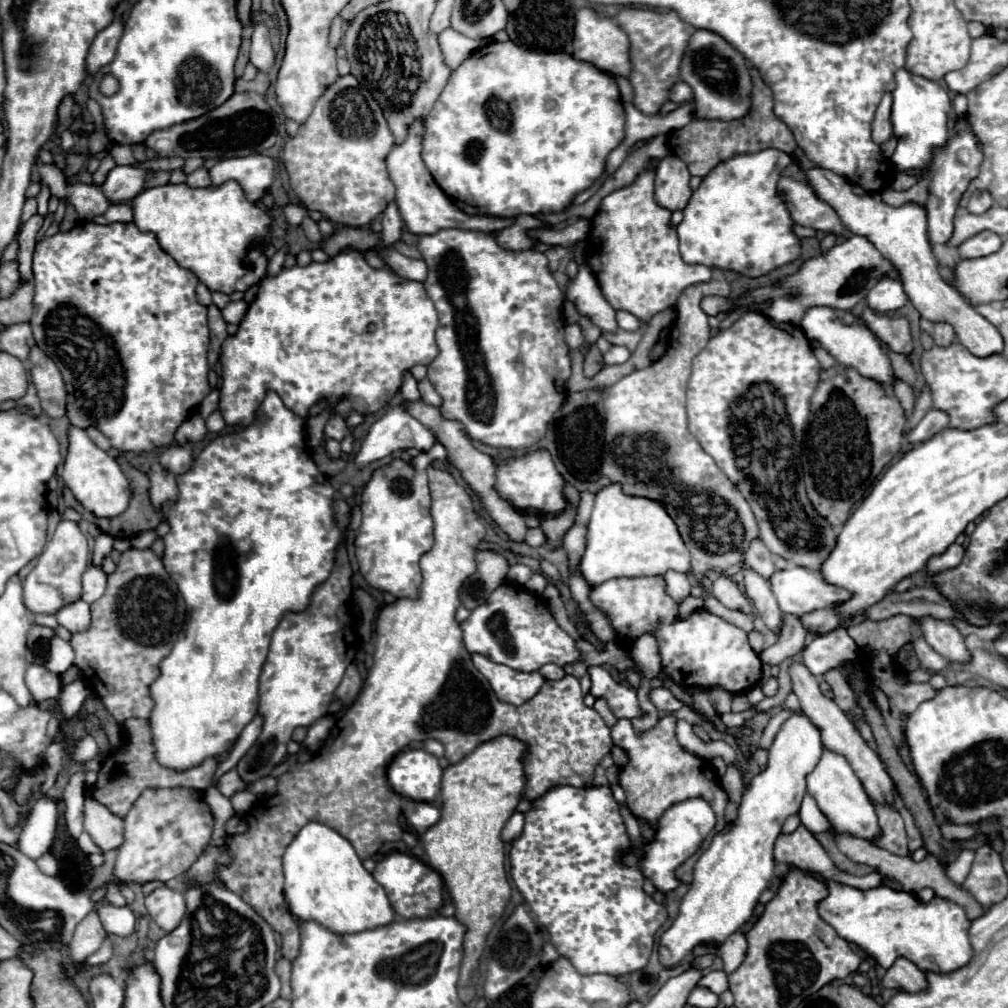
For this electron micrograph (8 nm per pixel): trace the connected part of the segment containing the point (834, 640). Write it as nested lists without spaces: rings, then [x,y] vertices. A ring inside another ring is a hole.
[[[844,627],[828,635],[818,635],[802,651],[806,667],[816,677],[822,677],[826,671],[838,667],[842,661],[854,661],[856,657],[858,657],[858,645]]]

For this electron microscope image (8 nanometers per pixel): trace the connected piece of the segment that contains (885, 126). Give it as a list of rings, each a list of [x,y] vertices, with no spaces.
[[[886,93],[876,109],[876,117],[872,123],[872,139],[874,143],[882,145],[886,143],[894,133],[892,133],[892,121],[890,121],[890,111],[892,111],[892,95]]]

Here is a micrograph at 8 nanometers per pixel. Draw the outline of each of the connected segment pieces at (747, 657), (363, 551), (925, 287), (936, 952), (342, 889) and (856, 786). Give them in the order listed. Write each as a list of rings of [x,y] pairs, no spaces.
[[[660,575],[610,579],[592,587],[590,601],[606,613],[616,631],[616,643],[624,651],[630,651],[644,633],[656,637],[662,671],[682,687],[720,687],[738,695],[750,691],[762,679],[762,661],[750,647],[748,633],[706,609],[696,609],[688,619],[678,619],[678,603],[666,593],[666,581]]]
[[[436,445],[428,453],[414,457],[412,465],[396,459],[388,467],[374,471],[362,493],[362,525],[354,541],[356,561],[362,577],[376,589],[394,595],[396,599],[418,599],[420,593],[420,557],[434,545],[432,515],[430,515],[430,489],[426,467],[434,459],[444,459],[446,451]]]
[[[814,167],[804,171],[804,183],[812,187],[812,191],[826,203],[834,207],[844,227],[856,235],[868,237],[876,249],[886,255],[898,267],[902,275],[902,285],[906,295],[910,297],[912,305],[920,311],[920,315],[928,321],[944,321],[950,323],[958,335],[958,341],[972,353],[972,355],[992,355],[1002,351],[1002,335],[998,329],[988,323],[982,315],[974,311],[970,303],[964,301],[964,297],[948,285],[940,273],[938,273],[938,261],[932,255],[932,247],[926,233],[926,211],[922,205],[908,201],[902,207],[890,207],[882,203],[880,195],[854,195],[850,181],[842,179],[830,169]]]
[[[826,881],[826,885],[830,895],[818,907],[822,919],[830,923],[842,939],[856,943],[872,955],[884,969],[890,969],[898,957],[906,957],[924,973],[950,973],[970,961],[970,921],[964,909],[956,903],[946,903],[946,899],[938,897],[930,903],[920,903],[916,895],[894,891],[884,885],[868,891],[840,885],[836,881]]]
[[[308,823],[304,825],[294,841],[286,847],[284,853],[284,895],[290,905],[290,911],[296,915],[300,921],[314,921],[326,927],[328,931],[336,935],[346,935],[346,933],[358,933],[366,929],[376,929],[378,925],[390,925],[394,923],[394,909],[392,903],[388,901],[388,895],[382,885],[374,881],[374,877],[362,867],[362,861],[358,859],[354,847],[334,829],[322,825],[322,823]]]
[[[824,749],[824,755],[816,769],[808,775],[808,793],[814,797],[820,811],[828,817],[834,831],[846,833],[852,837],[860,837],[866,841],[876,841],[882,837],[882,829],[878,825],[878,815],[874,809],[874,803],[868,799],[866,791],[862,789],[862,783],[854,775],[852,767],[842,755],[836,755],[828,749]]]

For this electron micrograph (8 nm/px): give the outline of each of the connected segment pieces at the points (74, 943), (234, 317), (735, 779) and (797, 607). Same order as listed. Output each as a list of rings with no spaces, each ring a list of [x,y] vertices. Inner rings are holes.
[[[96,911],[88,913],[76,927],[74,931],[74,937],[70,941],[70,957],[74,963],[82,963],[88,955],[92,955],[100,943],[104,941],[106,937],[106,931],[100,923],[100,917]]]
[[[230,301],[230,303],[222,309],[222,315],[224,315],[226,323],[236,323],[236,325],[238,325],[238,323],[242,321],[246,309],[248,309],[248,303],[246,303],[246,301]]]
[[[728,765],[726,773],[720,777],[720,785],[728,793],[726,821],[732,821],[734,815],[736,815],[736,809],[738,809],[738,803],[740,803],[740,797],[742,797],[742,791],[744,791],[744,781],[742,781],[740,771],[734,765]]]
[[[804,567],[776,571],[770,577],[770,585],[780,609],[798,617],[816,609],[842,605],[852,597],[850,591],[826,583],[820,573],[808,571]]]

